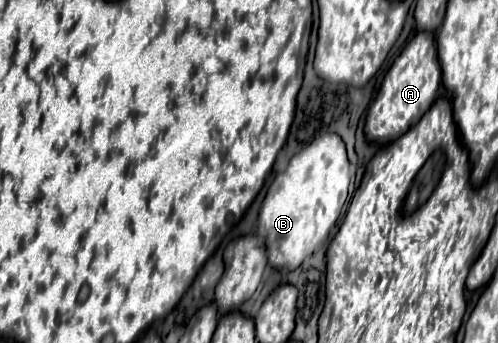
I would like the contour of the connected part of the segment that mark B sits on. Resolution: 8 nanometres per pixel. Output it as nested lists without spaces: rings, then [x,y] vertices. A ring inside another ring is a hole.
[[[336,133],[316,137],[290,159],[286,171],[274,177],[258,215],[256,233],[264,237],[272,267],[294,269],[326,241],[348,199],[348,183],[350,161],[344,141]]]

